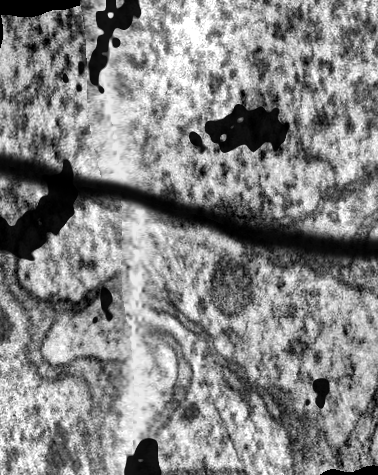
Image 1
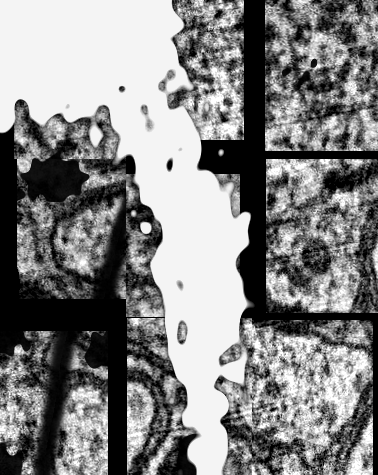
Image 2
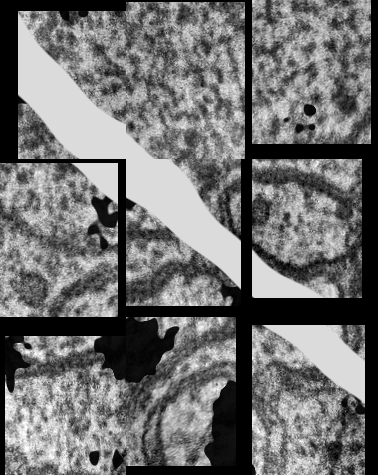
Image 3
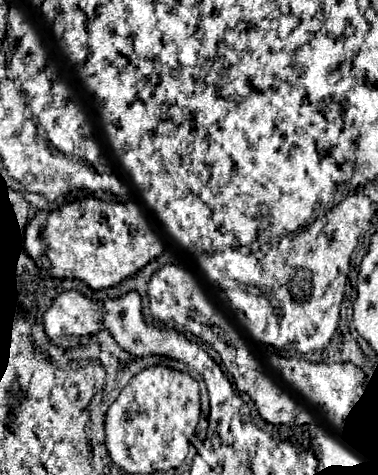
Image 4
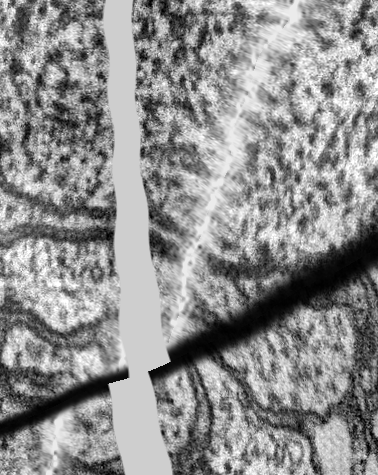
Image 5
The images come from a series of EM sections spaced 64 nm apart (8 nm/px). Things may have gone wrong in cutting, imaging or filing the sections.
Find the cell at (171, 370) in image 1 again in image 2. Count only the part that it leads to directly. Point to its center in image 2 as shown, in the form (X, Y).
(91, 434)

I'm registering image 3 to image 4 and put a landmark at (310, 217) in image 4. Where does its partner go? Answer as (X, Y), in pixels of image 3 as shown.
(25, 230)

